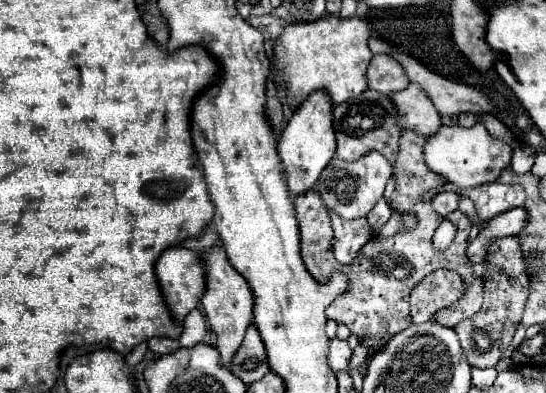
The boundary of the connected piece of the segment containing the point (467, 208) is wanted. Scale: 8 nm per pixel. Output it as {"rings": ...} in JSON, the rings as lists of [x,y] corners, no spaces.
{"rings":[[[461,196],[461,200],[459,200],[459,210],[461,210],[463,214],[467,214],[471,222],[477,222],[481,228],[485,226],[485,222],[481,222],[481,220],[477,218],[477,214],[475,214],[475,204],[473,204],[467,196]]]}

